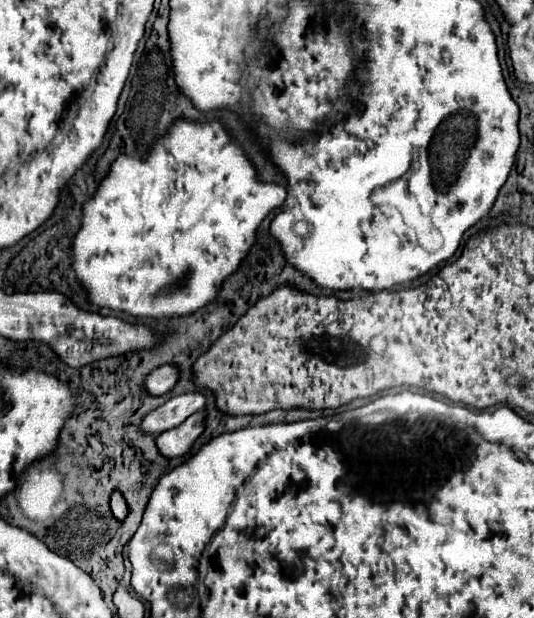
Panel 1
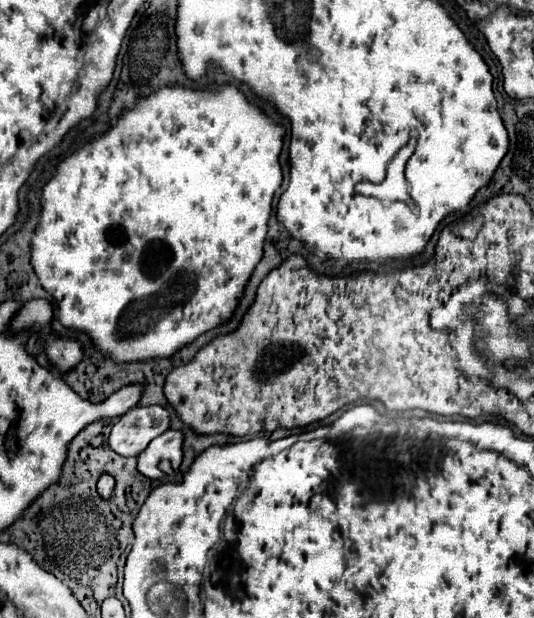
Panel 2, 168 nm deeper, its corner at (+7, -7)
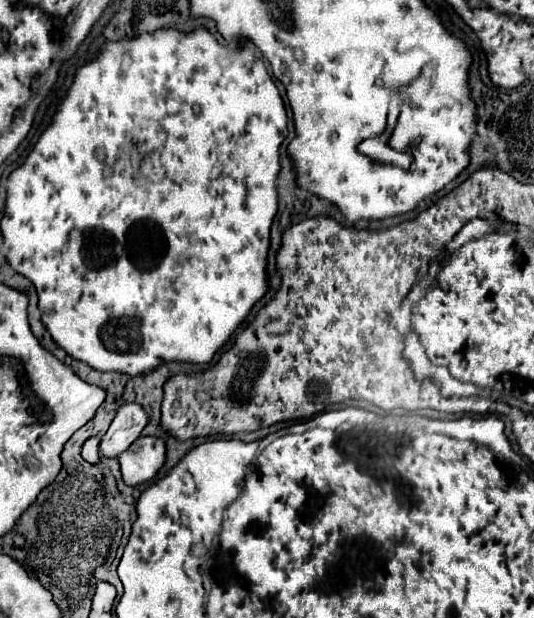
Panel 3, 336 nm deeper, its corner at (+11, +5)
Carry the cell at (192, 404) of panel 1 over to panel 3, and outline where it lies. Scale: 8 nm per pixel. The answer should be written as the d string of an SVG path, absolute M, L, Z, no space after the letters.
M122 404L100 440L100 454L108 458L118 458L146 428L148 414L142 404Z

